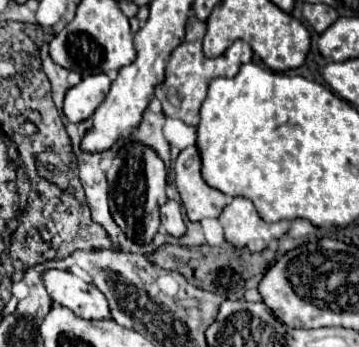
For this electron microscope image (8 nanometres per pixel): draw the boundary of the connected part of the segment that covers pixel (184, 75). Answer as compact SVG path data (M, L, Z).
M189 17L187 21L187 35L183 43L171 53L167 67L165 67L165 81L155 87L155 97L163 105L163 113L167 117L177 117L185 121L187 125L199 123L199 107L207 95L207 85L215 77L235 77L239 67L245 63L251 63L253 51L245 41L235 41L223 55L209 59L201 51L201 41L206 32L206 24L197 21L195 17Z

